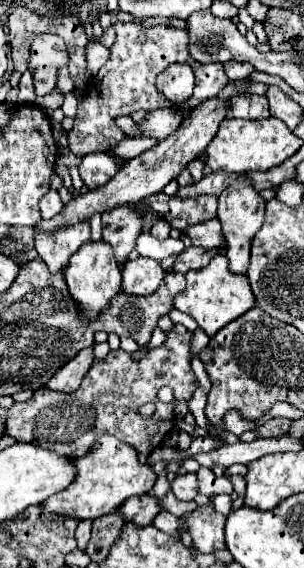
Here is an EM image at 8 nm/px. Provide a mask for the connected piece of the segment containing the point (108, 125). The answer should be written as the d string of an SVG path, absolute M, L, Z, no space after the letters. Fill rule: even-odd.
M117 21L113 27L117 31L117 39L111 47L111 57L99 69L91 85L85 87L85 95L77 107L75 125L67 137L73 155L101 151L111 155L113 161L117 161L117 165L121 167L125 163L125 157L111 153L111 149L125 139L125 133L117 127L115 119L121 115L131 115L139 109L153 111L157 107L171 107L171 103L155 89L155 77L159 71L163 71L171 63L185 63L195 71L195 91L189 101L181 103L185 107L197 107L201 101L215 97L227 85L229 79L221 63L201 65L199 61L193 61L193 57L189 57L189 33L185 29L167 25L155 25L151 29L145 29L137 21L131 23Z

